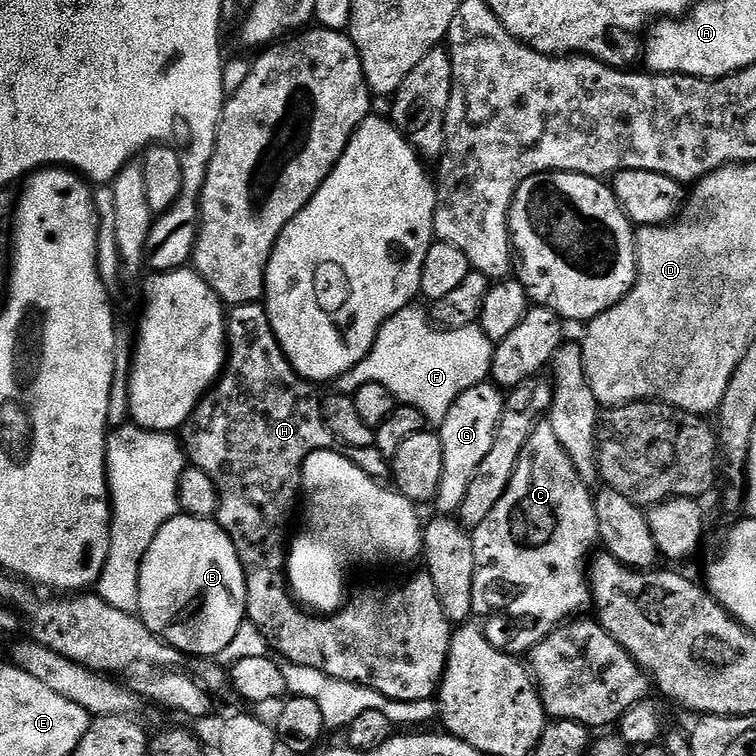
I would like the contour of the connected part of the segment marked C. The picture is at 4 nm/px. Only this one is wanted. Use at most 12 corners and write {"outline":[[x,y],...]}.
{"outline":[[552,423],[471,533],[473,613],[531,650],[592,604],[593,489]]}

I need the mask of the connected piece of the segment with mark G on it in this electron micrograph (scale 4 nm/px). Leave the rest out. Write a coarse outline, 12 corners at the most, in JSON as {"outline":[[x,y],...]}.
{"outline":[[466,390],[438,426],[440,514],[459,513],[490,454],[505,393]]}

